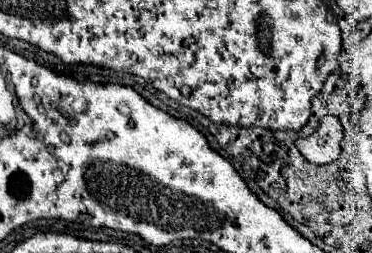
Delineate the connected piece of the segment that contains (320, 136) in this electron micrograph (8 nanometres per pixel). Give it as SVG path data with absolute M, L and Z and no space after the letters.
M325 117L321 119L317 131L311 137L299 139L297 147L305 159L317 165L333 163L341 155L341 141L343 141L343 127L339 117Z

